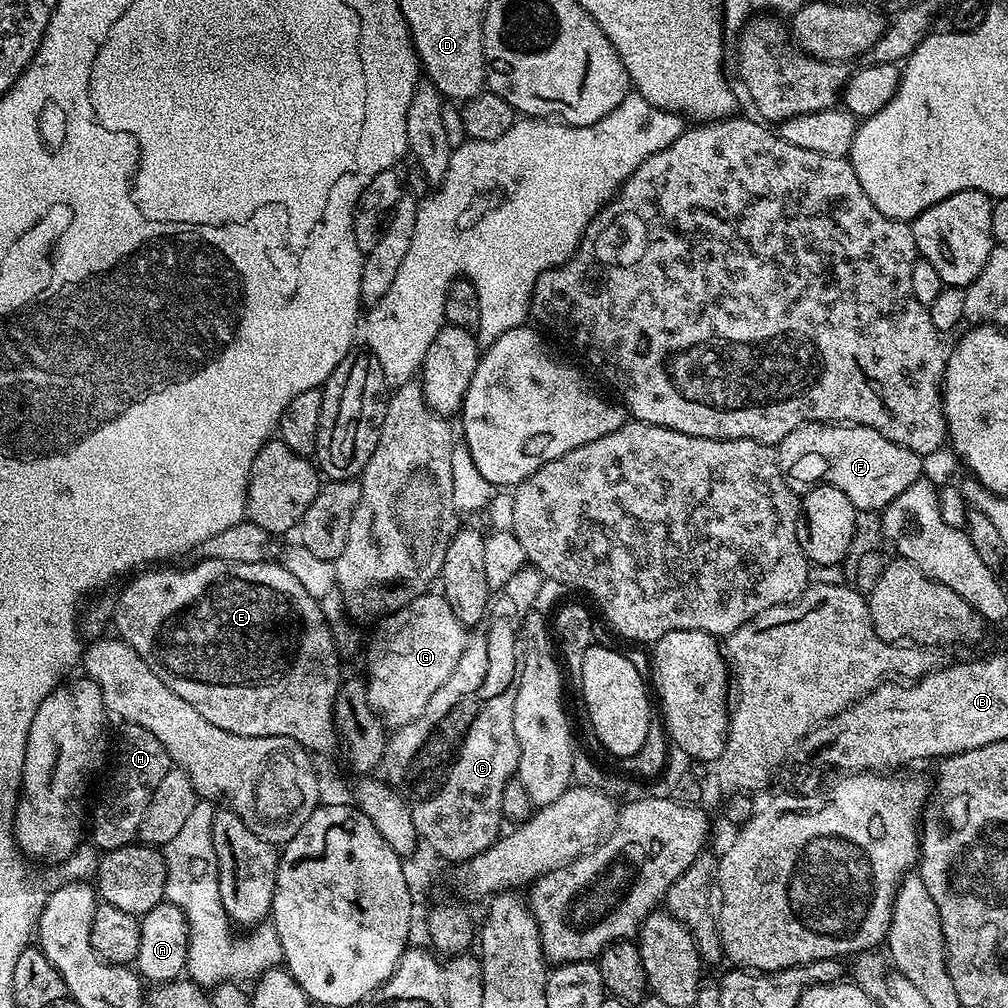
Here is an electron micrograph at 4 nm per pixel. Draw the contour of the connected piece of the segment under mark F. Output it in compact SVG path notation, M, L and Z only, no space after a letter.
M803 424L798 430L790 430L775 450L782 478L786 478L790 490L803 494L820 484L829 484L842 490L860 514L879 513L922 476L922 458L917 452L906 450L878 430L863 428L861 424Z

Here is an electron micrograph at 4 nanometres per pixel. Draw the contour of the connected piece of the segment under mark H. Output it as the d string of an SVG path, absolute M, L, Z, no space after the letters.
M125 723L120 732L120 741L115 741L116 761L112 764L112 773L108 776L108 785L104 793L90 808L90 843L101 853L118 850L122 846L133 843L140 835L142 818L146 818L146 806L150 806L150 798L154 790L158 790L158 782L166 778L166 774L174 767L172 759L166 754L166 746L137 724Z

